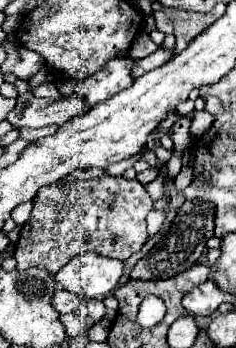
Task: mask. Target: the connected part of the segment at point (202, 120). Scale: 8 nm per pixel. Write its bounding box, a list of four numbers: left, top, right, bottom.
[190,111,214,137]

